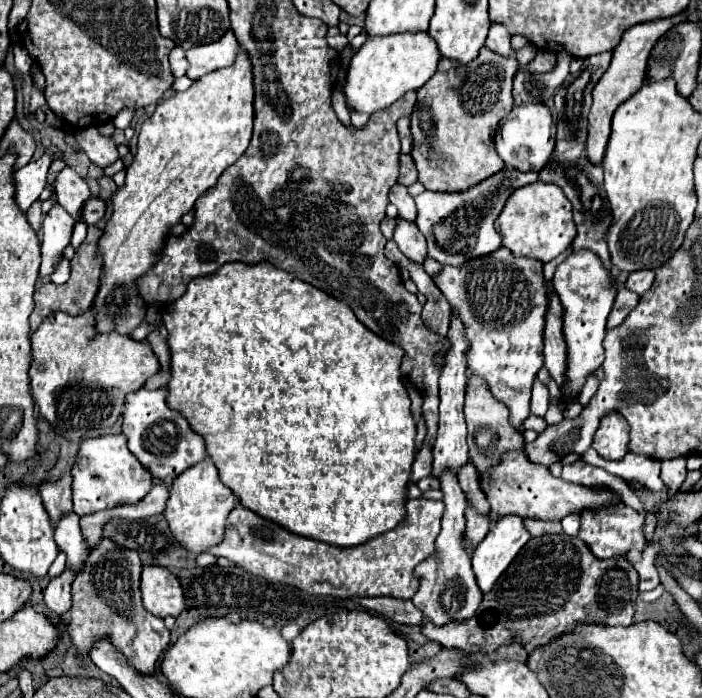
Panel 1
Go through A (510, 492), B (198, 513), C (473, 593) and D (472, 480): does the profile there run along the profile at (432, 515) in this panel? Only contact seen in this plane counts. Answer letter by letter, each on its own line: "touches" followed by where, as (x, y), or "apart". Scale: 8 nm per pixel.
A: apart
B: touches (223, 529)
C: touches (431, 555)
D: apart

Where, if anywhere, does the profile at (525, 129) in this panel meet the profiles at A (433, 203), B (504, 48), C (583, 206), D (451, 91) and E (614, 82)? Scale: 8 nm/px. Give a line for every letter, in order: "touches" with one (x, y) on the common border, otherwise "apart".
A: touches (520, 170)
B: apart
C: touches (552, 150)
D: touches (494, 134)
E: apart

